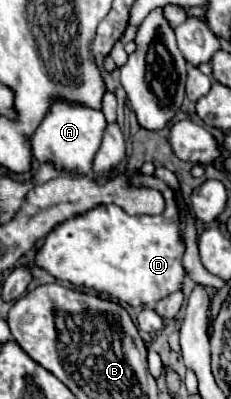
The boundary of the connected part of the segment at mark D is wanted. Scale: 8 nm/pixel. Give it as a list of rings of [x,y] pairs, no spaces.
[[[169,194],[169,198],[167,198],[167,208],[165,208],[165,212],[159,214],[159,216],[145,216],[145,214],[141,214],[141,216],[129,216],[123,208],[119,208],[119,206],[115,206],[115,204],[95,206],[93,210],[87,210],[87,212],[81,214],[81,216],[73,216],[73,218],[67,218],[65,222],[61,222],[61,224],[57,224],[57,226],[43,238],[41,248],[35,252],[33,266],[47,270],[51,276],[55,276],[55,278],[61,280],[61,282],[71,282],[75,288],[87,288],[87,290],[93,290],[93,292],[97,292],[97,294],[105,294],[105,296],[115,298],[115,300],[119,300],[119,302],[125,302],[125,304],[129,304],[129,306],[133,306],[133,308],[137,308],[137,306],[147,306],[147,304],[153,306],[157,300],[169,296],[169,294],[175,292],[175,290],[181,290],[181,282],[183,282],[183,276],[185,276],[185,270],[183,270],[183,264],[181,264],[181,256],[183,256],[183,252],[185,252],[185,244],[181,242],[181,232],[179,232],[179,222],[177,222],[177,220],[179,220],[177,204],[175,204],[175,200],[171,198],[171,194]]]

